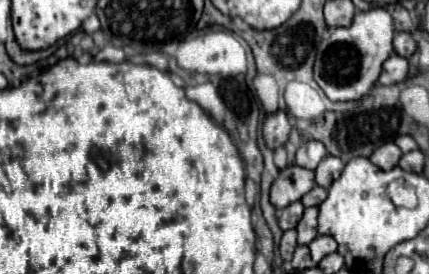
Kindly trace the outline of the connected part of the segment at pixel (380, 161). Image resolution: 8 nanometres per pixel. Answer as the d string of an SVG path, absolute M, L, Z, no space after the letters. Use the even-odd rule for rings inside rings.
M384 143L382 147L378 147L378 149L370 155L370 161L372 161L376 167L388 171L388 169L392 169L392 167L398 165L398 159L400 159L400 157L402 157L402 151L400 151L400 147L398 147L396 143Z

